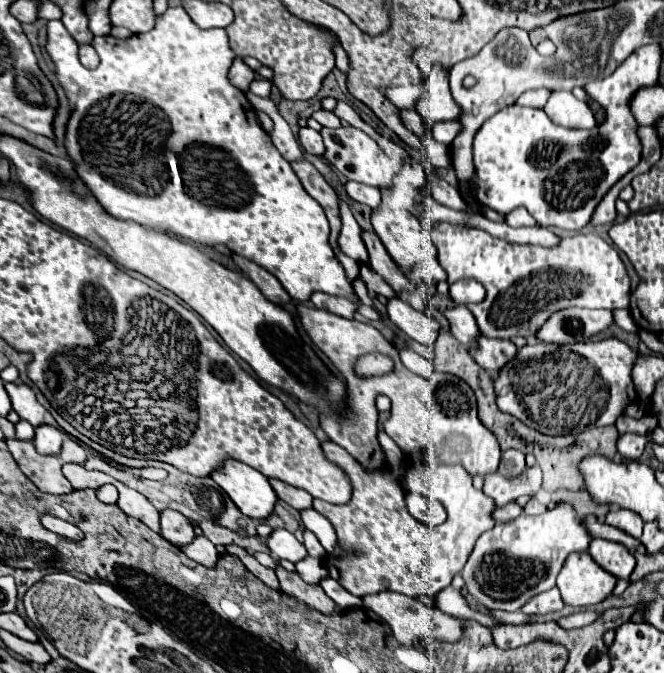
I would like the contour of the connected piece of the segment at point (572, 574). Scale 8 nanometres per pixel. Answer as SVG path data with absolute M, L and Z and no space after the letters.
M588 553L570 555L558 575L562 601L572 607L590 607L602 603L612 593L614 585L614 575L602 571L602 567L598 567Z

